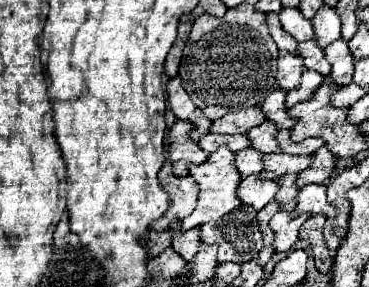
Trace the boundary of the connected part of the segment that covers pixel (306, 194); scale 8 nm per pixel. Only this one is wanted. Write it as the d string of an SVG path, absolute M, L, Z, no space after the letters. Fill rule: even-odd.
M309 183L301 189L301 195L297 195L297 213L311 213L311 215L327 215L335 217L337 209L327 201L327 185Z

